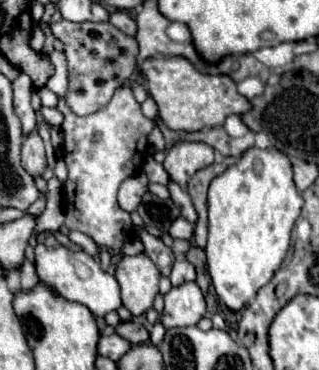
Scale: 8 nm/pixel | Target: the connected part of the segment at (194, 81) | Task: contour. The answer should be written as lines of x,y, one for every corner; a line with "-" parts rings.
185,57
147,59
141,65
149,93
159,107
159,117
173,131
201,131
205,127
223,125
229,115
243,115
251,109
251,101
239,95
235,81
229,75
207,75
197,71

